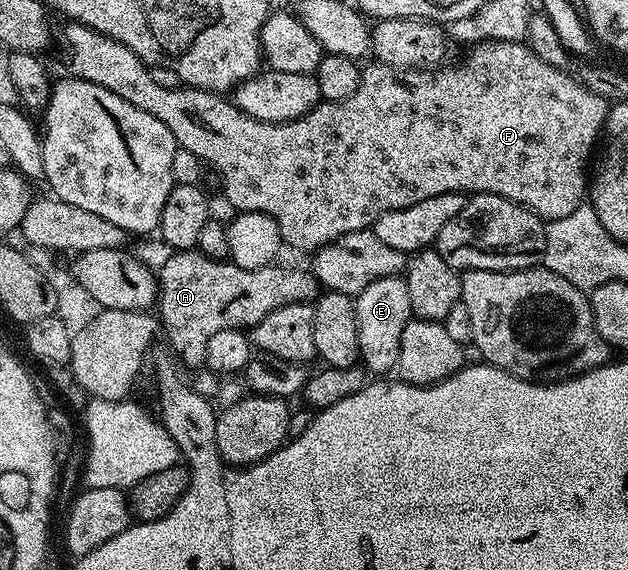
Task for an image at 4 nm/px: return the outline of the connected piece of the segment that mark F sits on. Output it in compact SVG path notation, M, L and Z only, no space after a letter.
M66 21L61 30L61 50L65 53L65 62L69 65L68 73L74 78L82 78L85 82L99 84L107 88L107 92L115 92L127 104L135 104L135 108L143 108L143 112L155 116L175 136L178 147L187 152L195 152L206 167L213 166L215 173L221 177L221 190L225 198L237 212L259 212L271 216L281 233L282 243L286 247L294 246L297 250L315 252L323 244L334 242L339 236L347 236L347 232L367 230L373 221L383 212L391 212L395 208L407 208L411 204L419 204L419 200L431 200L431 196L443 196L447 192L462 193L466 196L474 194L498 194L520 206L528 206L538 218L554 222L563 216L571 216L575 208L579 208L587 198L587 170L585 165L593 154L593 145L598 145L605 129L605 117L609 115L610 103L595 92L585 87L584 82L573 78L565 70L557 70L551 64L543 64L539 56L525 42L490 42L478 41L478 46L465 58L462 66L442 65L431 70L396 70L390 66L372 64L365 66L361 72L359 88L355 88L355 96L342 102L322 101L314 110L301 118L290 122L264 122L255 120L233 105L228 97L212 90L198 90L195 86L182 84L179 88L163 88L151 80L151 72L144 62L131 52L119 40L111 40L91 28L78 22Z

